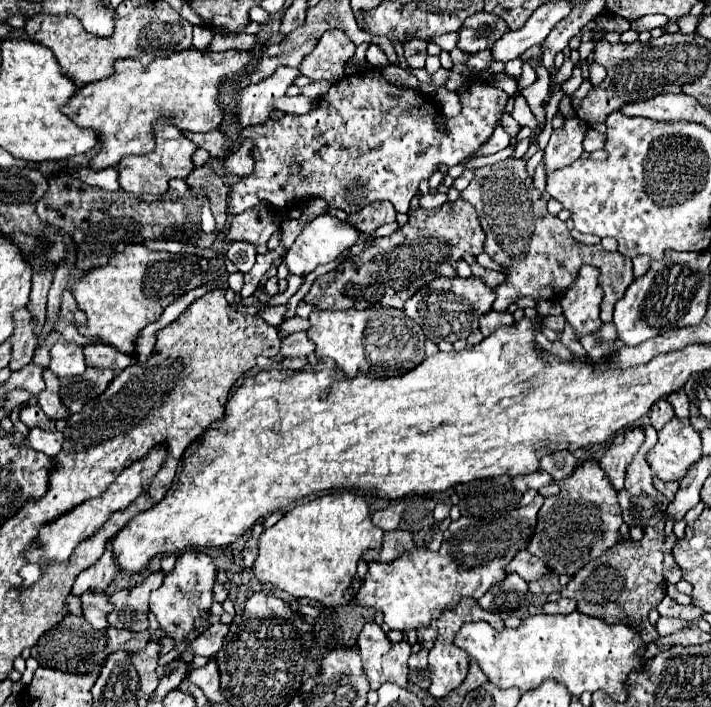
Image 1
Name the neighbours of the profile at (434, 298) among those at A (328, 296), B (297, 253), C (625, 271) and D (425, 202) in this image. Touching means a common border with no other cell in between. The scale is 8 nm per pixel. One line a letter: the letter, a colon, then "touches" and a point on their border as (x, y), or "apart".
A: touches (426, 284)
B: apart
C: touches (494, 298)
D: apart

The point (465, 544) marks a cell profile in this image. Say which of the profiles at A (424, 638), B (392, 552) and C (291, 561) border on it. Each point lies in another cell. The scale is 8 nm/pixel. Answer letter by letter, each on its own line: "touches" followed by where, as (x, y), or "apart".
A: touches (426, 625)
B: touches (393, 559)
C: touches (358, 590)

